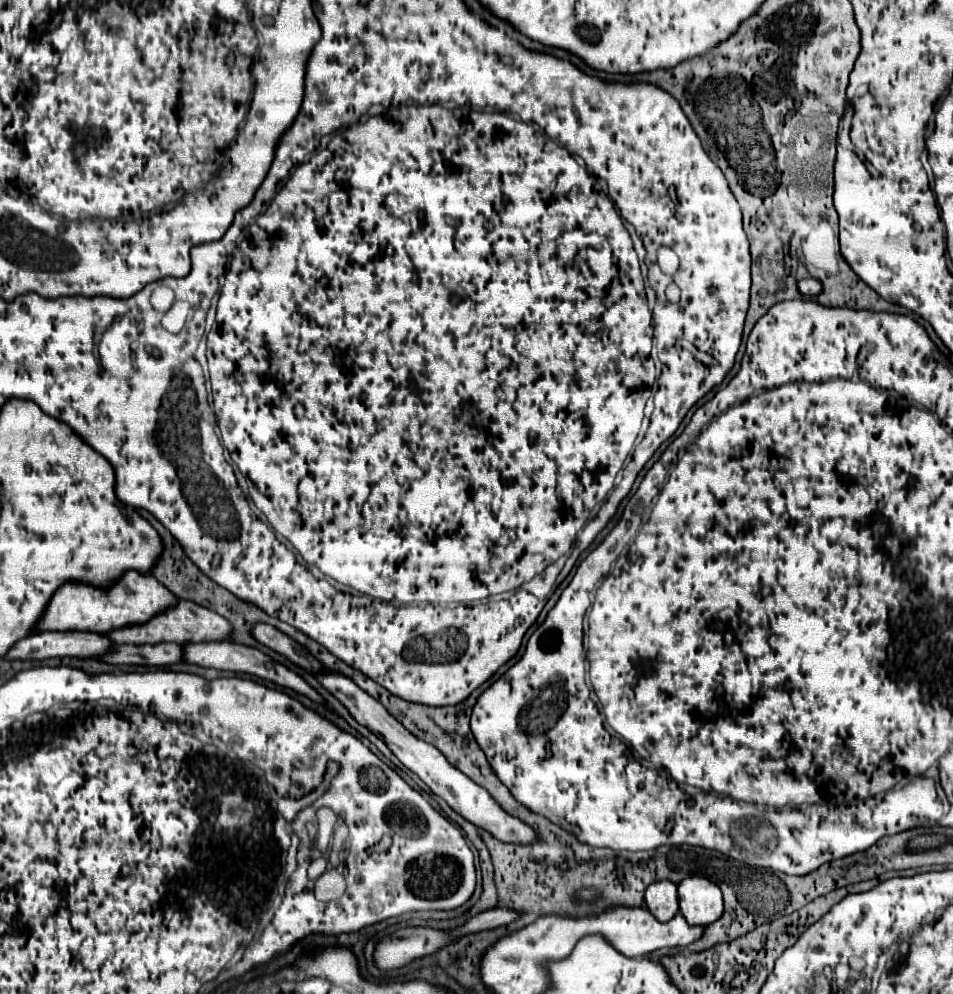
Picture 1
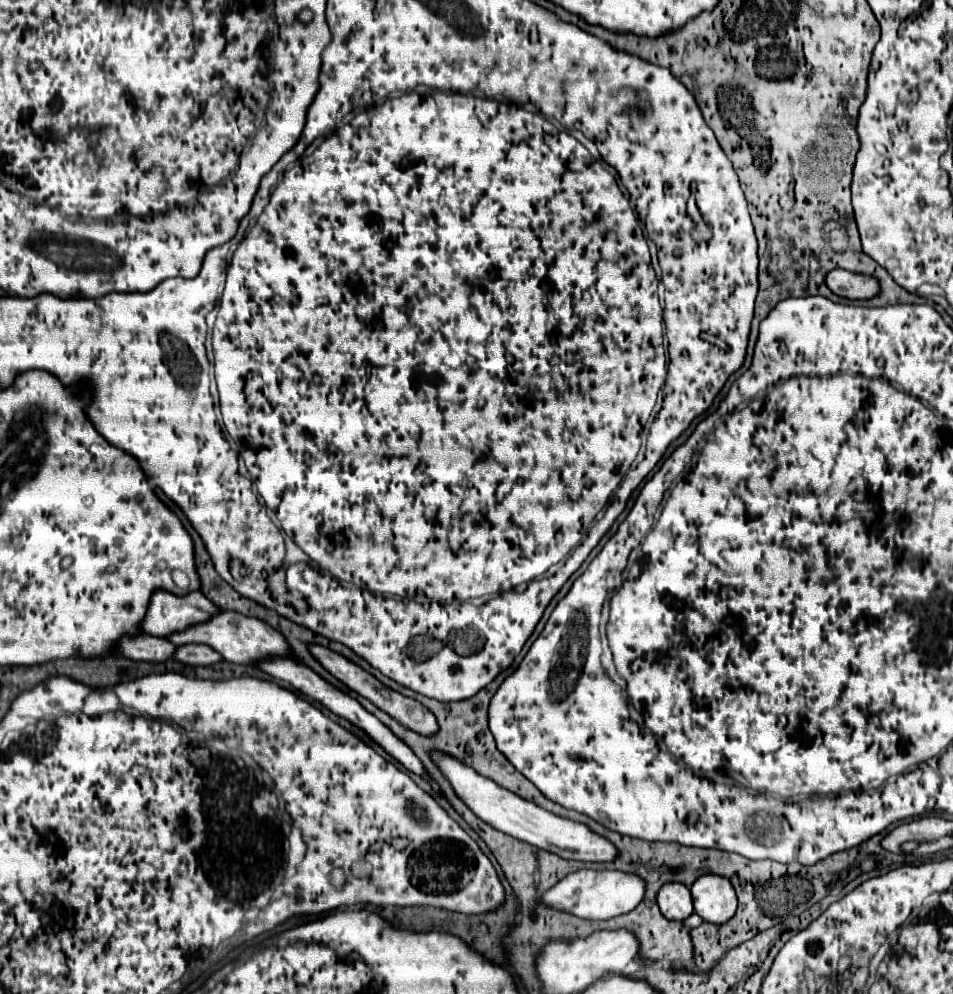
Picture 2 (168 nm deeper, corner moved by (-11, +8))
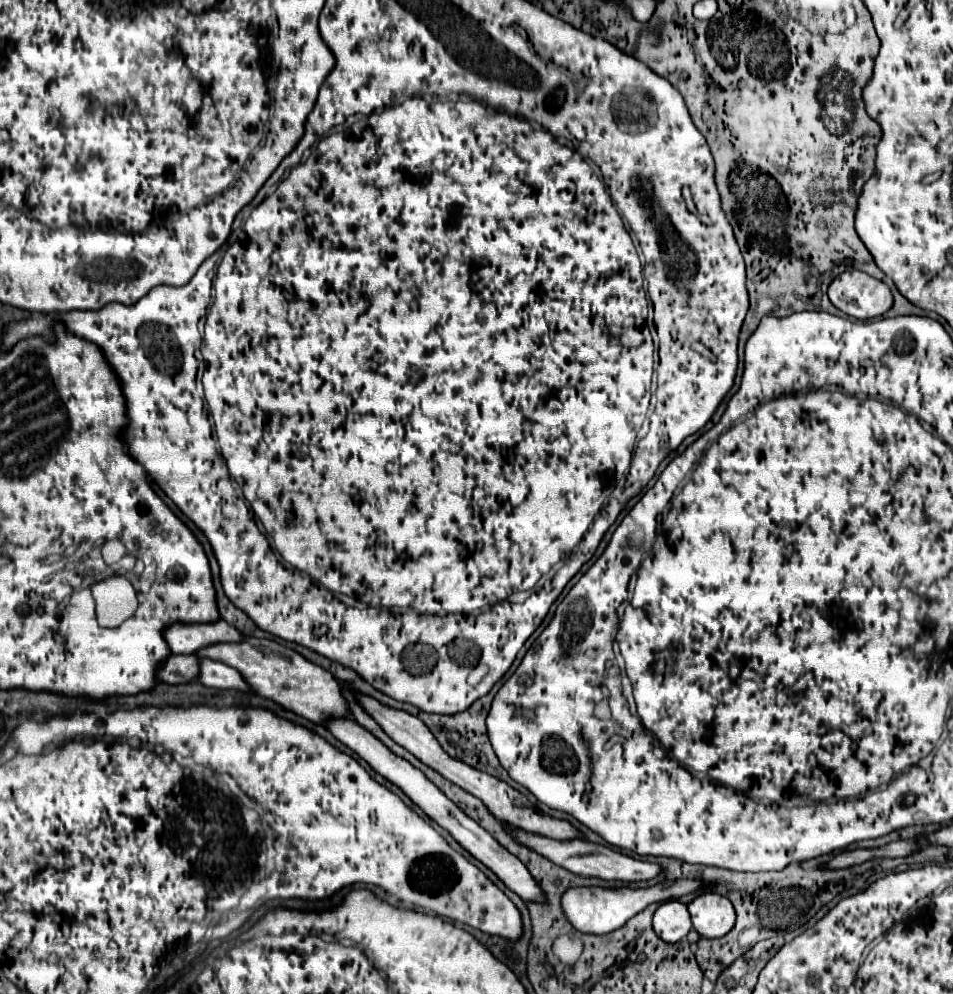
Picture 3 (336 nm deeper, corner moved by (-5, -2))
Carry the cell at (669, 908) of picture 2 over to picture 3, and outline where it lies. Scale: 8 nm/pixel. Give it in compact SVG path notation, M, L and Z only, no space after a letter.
M677 899L661 903L653 915L653 929L667 943L681 941L691 929L691 917L687 907Z

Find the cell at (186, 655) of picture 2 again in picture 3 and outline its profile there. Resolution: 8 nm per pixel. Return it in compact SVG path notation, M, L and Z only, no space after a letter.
M201 659L199 661L199 677L205 687L215 689L239 689L249 691L249 685L243 681L243 677L229 665L213 659Z

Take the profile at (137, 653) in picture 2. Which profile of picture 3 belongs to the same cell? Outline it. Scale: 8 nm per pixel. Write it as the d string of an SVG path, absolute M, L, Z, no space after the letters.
M169 655L165 663L157 669L157 679L177 685L187 683L197 677L199 671L199 657L195 655Z

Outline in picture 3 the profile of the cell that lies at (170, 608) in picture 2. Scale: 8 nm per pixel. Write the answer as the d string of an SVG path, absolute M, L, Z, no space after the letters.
M173 623L163 633L171 653L195 653L201 647L213 643L227 643L227 641L241 641L241 633L225 623Z

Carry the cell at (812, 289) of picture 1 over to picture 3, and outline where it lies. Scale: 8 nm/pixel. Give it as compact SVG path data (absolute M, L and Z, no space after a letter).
M845 271L835 277L827 295L839 311L861 321L881 317L893 305L889 287L861 271Z

